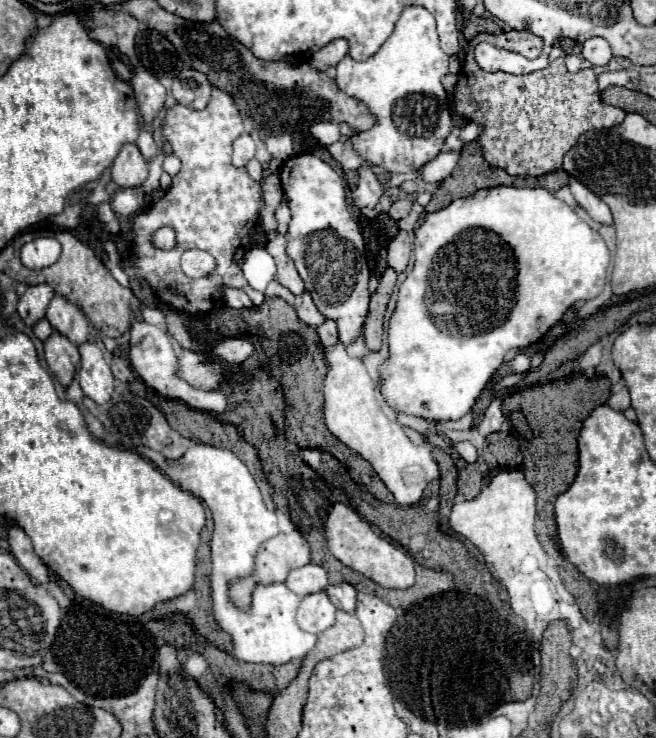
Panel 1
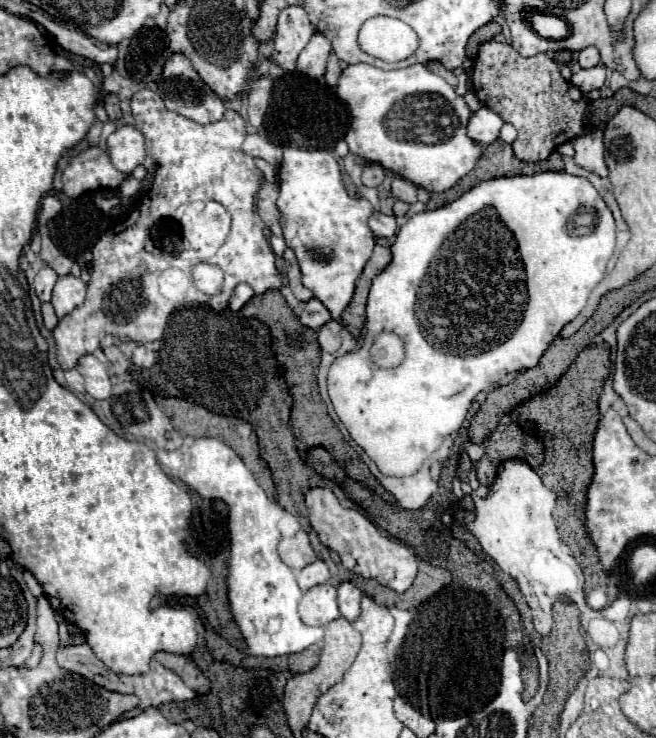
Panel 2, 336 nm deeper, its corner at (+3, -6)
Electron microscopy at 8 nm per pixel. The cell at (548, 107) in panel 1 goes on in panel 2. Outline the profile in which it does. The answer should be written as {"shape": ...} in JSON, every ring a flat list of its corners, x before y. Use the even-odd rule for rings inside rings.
{"shape":[[489,40,479,48,471,82,479,102,489,110,497,112,505,122,515,126,517,140,511,146,521,162,547,160,549,154,557,150,561,144,589,134,591,130,607,128,607,124,587,126,587,118,591,116,589,100,579,88,575,88,561,76,561,66,545,54,521,58,509,44]]}

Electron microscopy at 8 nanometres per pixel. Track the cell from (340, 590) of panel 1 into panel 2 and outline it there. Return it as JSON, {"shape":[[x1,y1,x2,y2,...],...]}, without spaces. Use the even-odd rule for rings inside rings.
{"shape":[[343,582,339,588,339,596,337,596,337,604,339,604,339,612,347,618,347,620,355,620,359,616,359,604,361,604,361,590,351,584,351,582]]}

